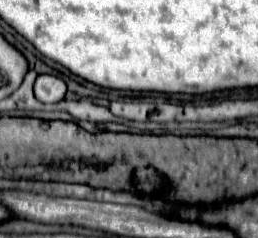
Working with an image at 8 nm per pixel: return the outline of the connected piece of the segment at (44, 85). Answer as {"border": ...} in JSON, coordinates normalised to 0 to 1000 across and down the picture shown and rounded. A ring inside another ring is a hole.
{"border":[[[151,315],[136,340],[136,399],[159,433],[229,433],[260,391],[244,332],[213,315]]]}

